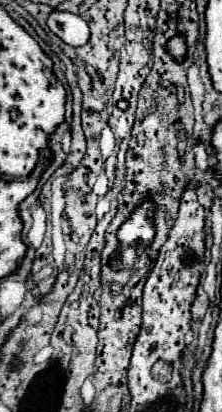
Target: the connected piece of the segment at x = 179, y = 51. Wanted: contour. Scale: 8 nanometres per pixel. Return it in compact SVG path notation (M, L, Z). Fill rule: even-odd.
M175 36L167 42L167 52L171 52L171 56L175 56L177 60L185 58L185 40L181 36Z

